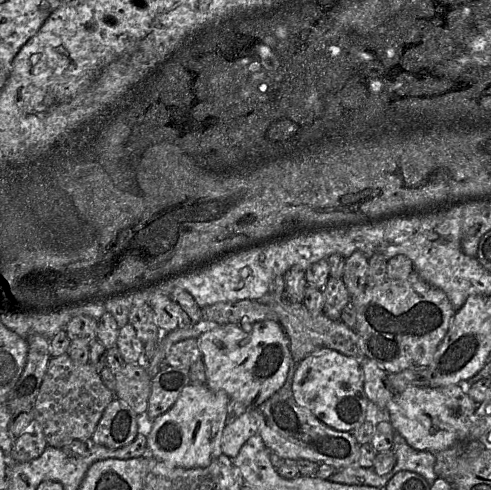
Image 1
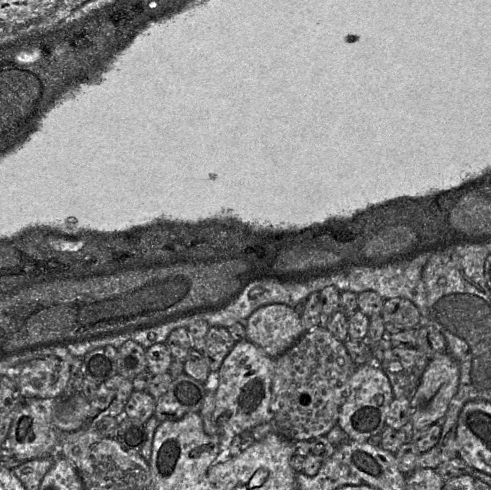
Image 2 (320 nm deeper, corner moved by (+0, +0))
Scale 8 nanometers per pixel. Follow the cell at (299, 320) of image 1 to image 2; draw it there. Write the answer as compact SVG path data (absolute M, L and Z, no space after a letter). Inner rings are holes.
M392 347L379 366L390 381L394 397L411 400L429 361L416 348Z

